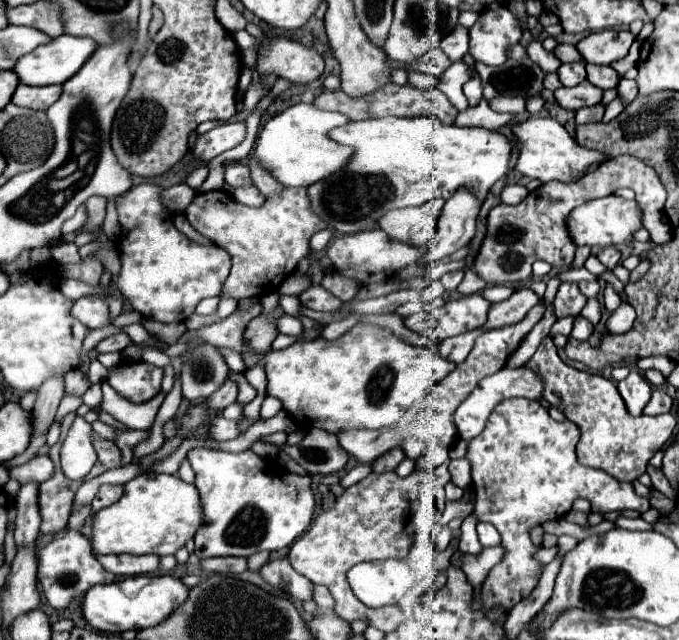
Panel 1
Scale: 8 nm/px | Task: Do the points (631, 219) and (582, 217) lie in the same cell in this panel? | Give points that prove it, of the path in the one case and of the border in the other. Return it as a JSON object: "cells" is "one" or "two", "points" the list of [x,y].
{"cells":"one","points":[[602,217]]}

